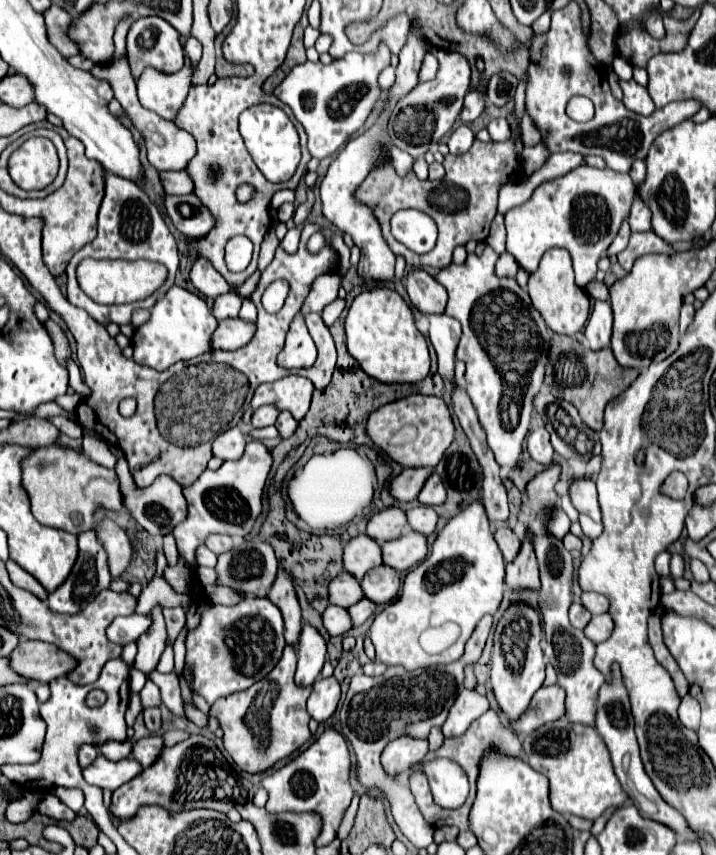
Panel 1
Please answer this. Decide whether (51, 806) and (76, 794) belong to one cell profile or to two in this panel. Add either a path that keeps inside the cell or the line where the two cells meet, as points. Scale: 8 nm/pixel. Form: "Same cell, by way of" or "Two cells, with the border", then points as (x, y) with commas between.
Two cells, with the border (51, 792), (58, 796), (58, 798), (60, 798), (60, 800), (64, 804), (66, 804), (66, 806), (69, 806), (74, 812), (77, 813)

